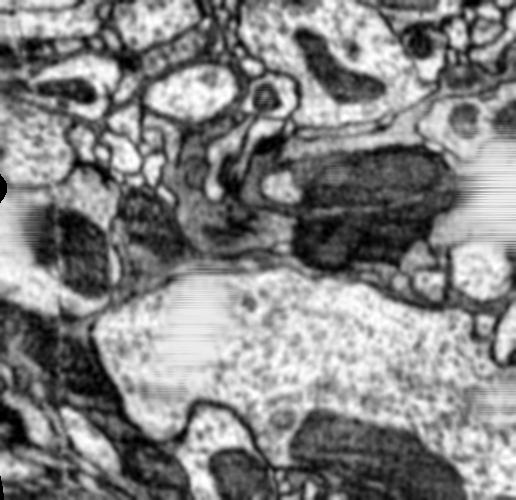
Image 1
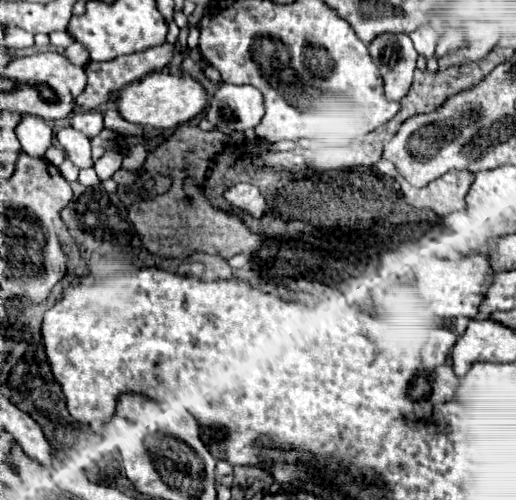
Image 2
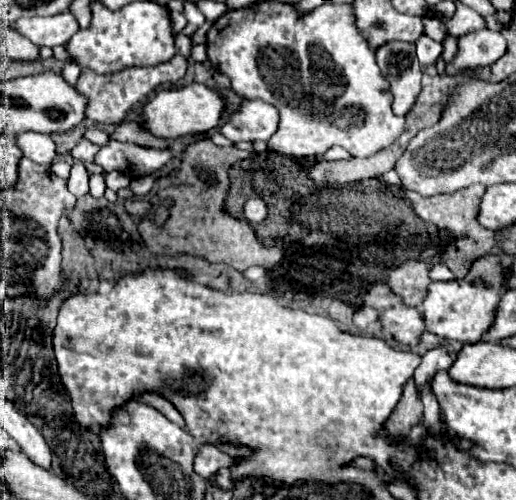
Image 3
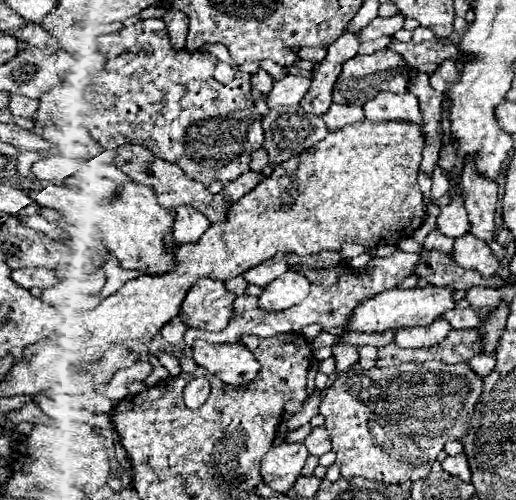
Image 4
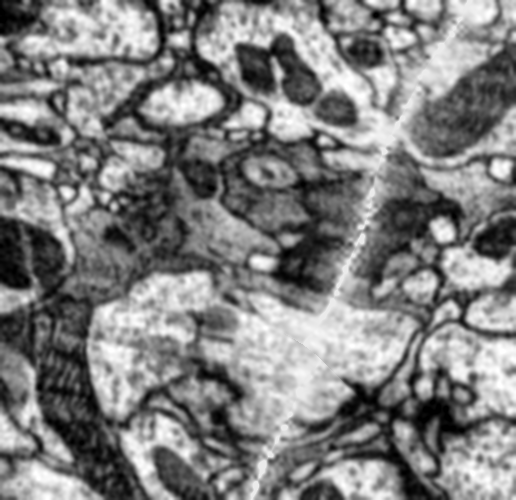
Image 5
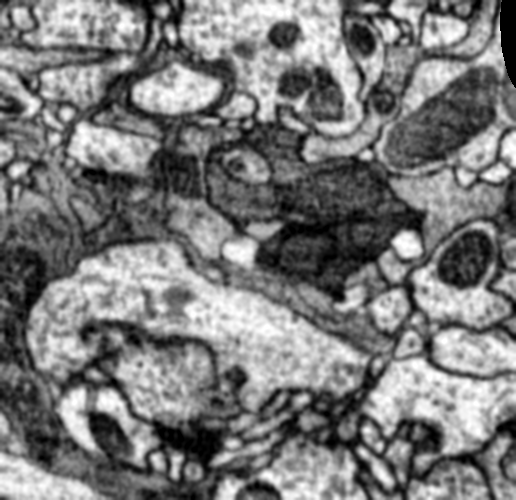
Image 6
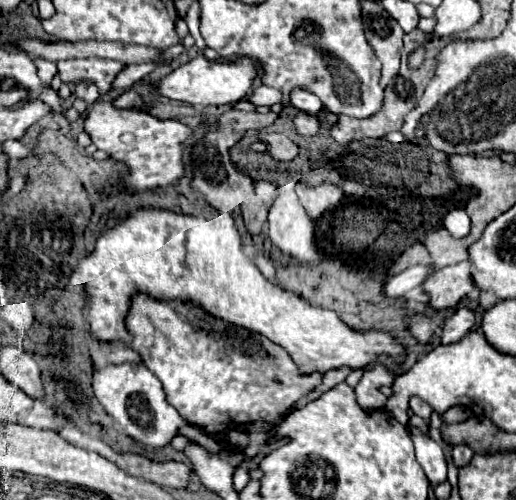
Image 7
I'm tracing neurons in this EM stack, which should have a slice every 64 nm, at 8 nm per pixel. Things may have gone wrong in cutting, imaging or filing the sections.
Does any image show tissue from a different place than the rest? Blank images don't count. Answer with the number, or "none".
4

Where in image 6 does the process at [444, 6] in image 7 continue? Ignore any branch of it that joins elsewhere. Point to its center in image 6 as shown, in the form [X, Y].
[440, 31]

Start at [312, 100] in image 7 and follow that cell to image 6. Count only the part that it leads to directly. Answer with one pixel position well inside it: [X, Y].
[288, 120]

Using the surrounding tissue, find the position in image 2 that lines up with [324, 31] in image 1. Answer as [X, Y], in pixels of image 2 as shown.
[285, 44]

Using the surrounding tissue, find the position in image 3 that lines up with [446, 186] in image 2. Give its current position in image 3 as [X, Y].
[453, 204]

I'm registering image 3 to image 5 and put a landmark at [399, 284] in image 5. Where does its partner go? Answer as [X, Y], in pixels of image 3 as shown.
[388, 316]

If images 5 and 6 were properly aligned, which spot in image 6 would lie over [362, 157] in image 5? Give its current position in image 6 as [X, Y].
[330, 152]

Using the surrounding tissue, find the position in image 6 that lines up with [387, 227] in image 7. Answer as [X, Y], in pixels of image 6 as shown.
[341, 244]

